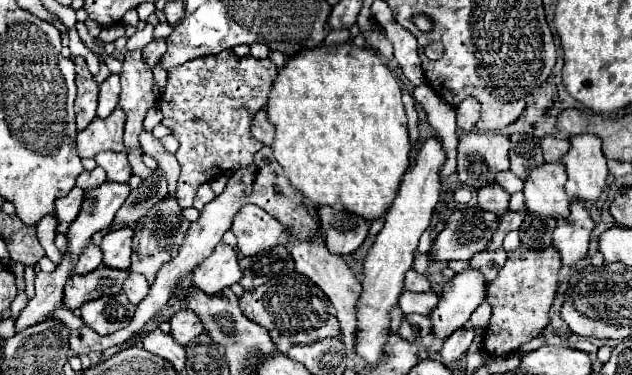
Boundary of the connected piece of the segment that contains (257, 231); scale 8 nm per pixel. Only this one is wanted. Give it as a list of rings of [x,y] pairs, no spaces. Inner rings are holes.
[[[247,204],[235,214],[231,230],[237,236],[239,252],[243,256],[255,256],[263,250],[277,246],[279,236],[285,228],[263,208]]]

